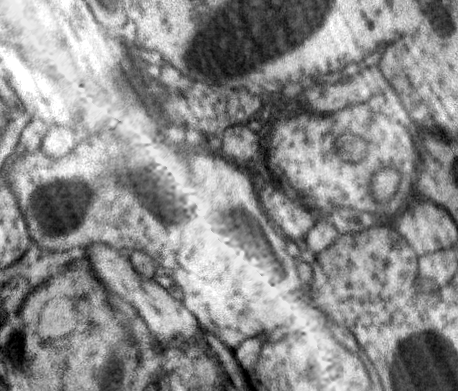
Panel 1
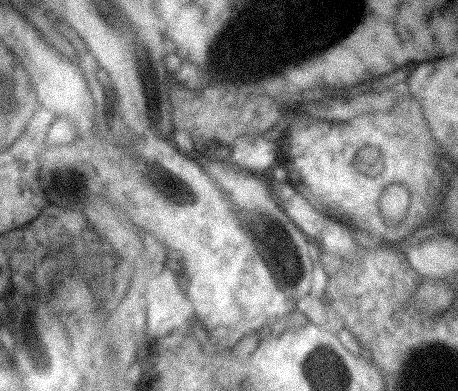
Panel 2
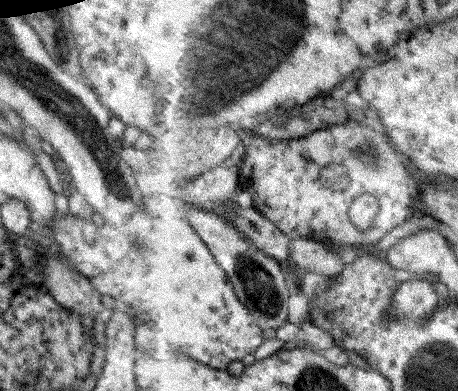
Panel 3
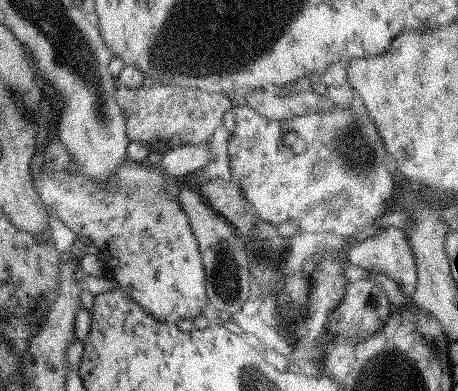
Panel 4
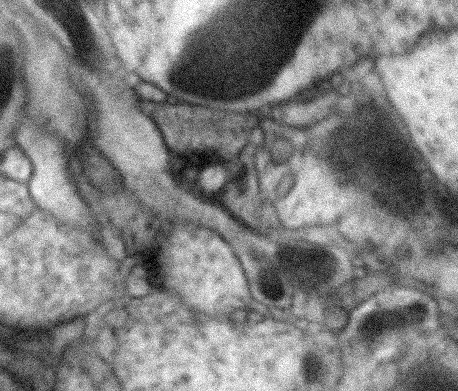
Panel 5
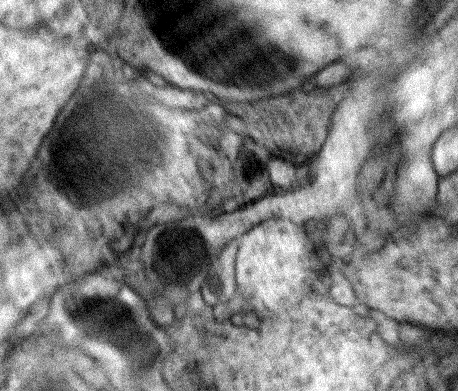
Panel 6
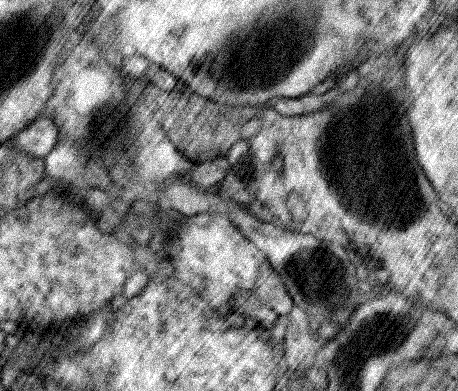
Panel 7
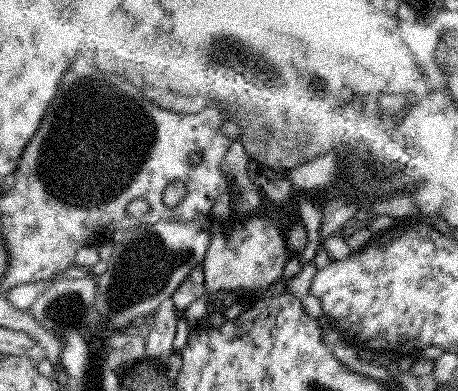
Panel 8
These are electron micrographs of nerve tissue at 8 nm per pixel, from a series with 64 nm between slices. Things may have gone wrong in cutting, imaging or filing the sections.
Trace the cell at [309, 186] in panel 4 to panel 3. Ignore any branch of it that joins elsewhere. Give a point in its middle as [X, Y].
[284, 176]

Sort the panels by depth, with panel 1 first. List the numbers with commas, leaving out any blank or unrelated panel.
1, 2, 3, 4, 5, 6, 7, 8

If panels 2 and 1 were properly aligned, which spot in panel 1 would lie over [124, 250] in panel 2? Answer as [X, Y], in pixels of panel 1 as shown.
[112, 273]

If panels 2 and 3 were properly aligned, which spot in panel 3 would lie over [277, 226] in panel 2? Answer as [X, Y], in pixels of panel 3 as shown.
[246, 258]

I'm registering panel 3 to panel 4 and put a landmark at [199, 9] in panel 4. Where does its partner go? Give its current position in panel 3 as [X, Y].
[196, 55]

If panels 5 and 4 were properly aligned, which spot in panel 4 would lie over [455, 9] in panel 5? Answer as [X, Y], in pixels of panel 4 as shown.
[426, 12]

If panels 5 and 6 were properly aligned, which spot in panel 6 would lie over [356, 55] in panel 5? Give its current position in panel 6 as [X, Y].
[106, 49]

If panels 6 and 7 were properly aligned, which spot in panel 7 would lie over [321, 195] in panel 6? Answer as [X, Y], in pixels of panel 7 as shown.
[167, 186]

